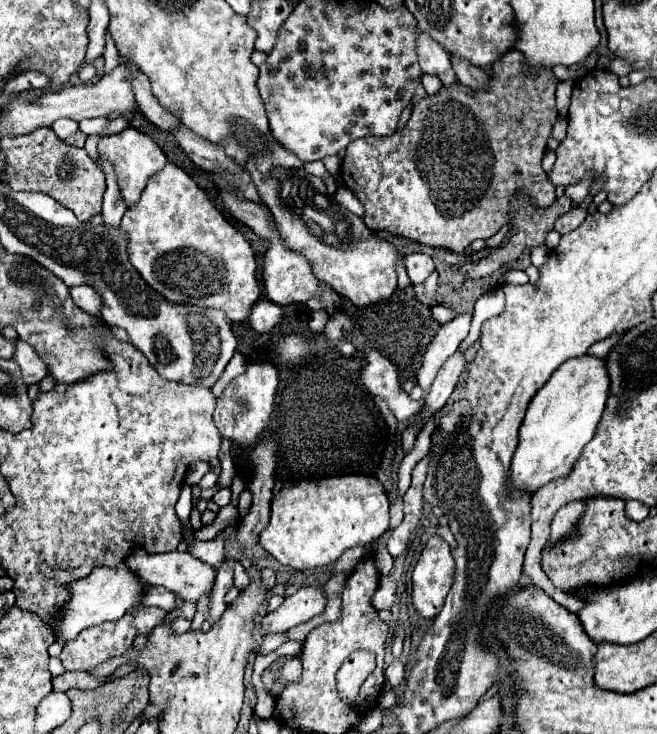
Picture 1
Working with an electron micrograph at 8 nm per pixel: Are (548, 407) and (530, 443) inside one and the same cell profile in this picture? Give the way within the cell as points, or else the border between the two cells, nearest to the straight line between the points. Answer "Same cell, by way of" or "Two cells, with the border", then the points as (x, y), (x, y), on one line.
Same cell, by way of (536, 443)

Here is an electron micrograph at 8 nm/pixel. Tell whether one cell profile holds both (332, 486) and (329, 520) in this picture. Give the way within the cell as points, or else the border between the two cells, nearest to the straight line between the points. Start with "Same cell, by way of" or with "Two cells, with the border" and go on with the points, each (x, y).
Same cell, by way of (337, 506)

